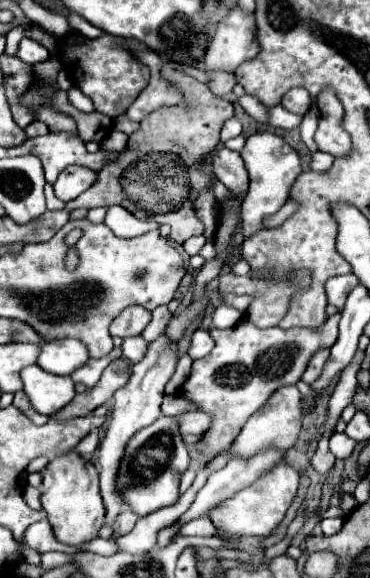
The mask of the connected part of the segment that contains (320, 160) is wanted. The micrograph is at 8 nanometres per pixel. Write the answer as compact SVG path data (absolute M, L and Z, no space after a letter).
M316 152L312 154L312 162L310 162L310 168L312 170L318 170L318 172L324 172L332 166L334 162L334 156L332 154L326 154L326 152Z

